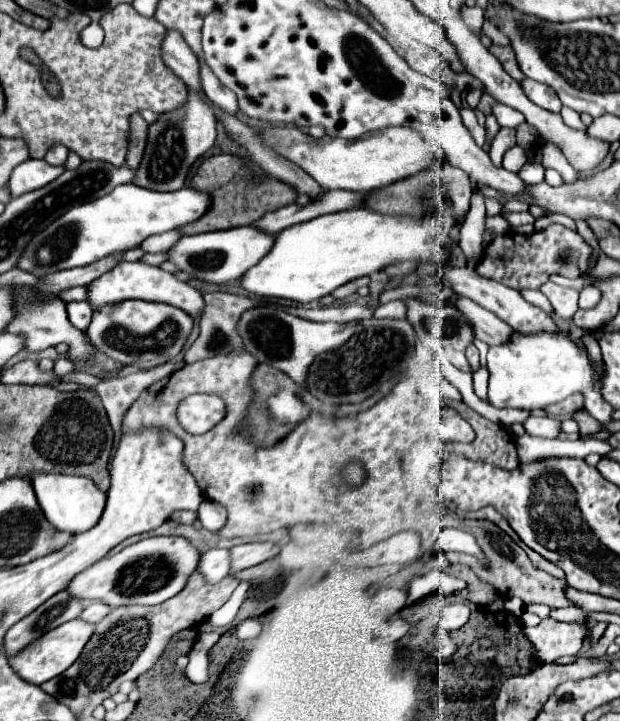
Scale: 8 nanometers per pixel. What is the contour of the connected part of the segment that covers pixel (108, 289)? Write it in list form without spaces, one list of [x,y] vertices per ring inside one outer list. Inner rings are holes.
[[[119,262],[113,270],[105,272],[101,278],[93,280],[87,286],[87,302],[93,310],[99,310],[107,304],[117,304],[121,300],[147,300],[147,302],[163,302],[185,310],[189,316],[197,318],[203,314],[203,296],[199,290],[189,286],[187,282],[179,282],[171,272],[165,272],[157,266],[149,266],[143,262]]]

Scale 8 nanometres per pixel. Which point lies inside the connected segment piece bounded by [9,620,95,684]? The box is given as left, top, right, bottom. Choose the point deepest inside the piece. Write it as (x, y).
(54, 652)

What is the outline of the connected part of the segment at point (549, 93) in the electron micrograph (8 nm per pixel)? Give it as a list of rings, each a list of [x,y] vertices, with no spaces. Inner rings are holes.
[[[525,78],[525,80],[521,82],[521,86],[523,86],[527,98],[529,98],[531,102],[535,102],[537,106],[541,106],[541,108],[545,108],[545,110],[551,110],[551,112],[559,112],[559,110],[561,110],[563,104],[561,104],[559,96],[557,96],[553,90],[549,90],[549,86],[545,86],[545,84],[541,84],[541,82],[533,82],[533,80],[529,80],[529,78]]]

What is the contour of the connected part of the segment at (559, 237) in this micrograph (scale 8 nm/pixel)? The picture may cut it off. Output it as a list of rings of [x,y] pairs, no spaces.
[[[551,224],[545,230],[533,232],[529,236],[507,232],[495,238],[493,242],[487,244],[485,254],[477,264],[475,272],[483,278],[501,282],[515,290],[523,290],[523,288],[537,290],[549,280],[551,274],[559,274],[565,278],[583,276],[585,270],[589,270],[589,258],[591,258],[591,248],[577,232],[571,232],[561,224]]]

